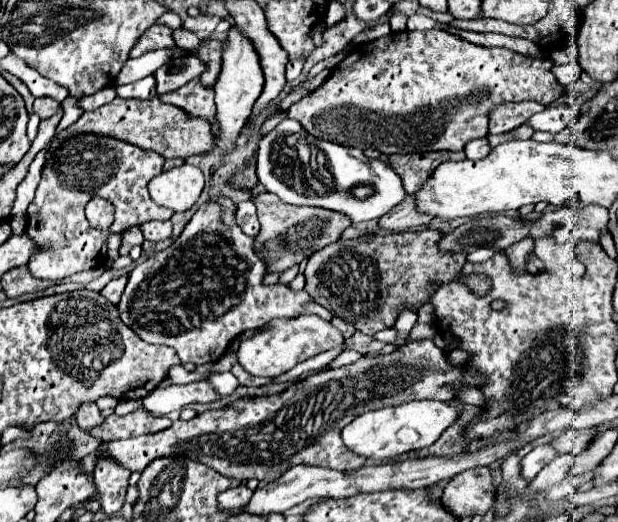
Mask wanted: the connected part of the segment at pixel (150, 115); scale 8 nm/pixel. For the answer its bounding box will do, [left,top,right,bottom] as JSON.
[59,96,213,158]

